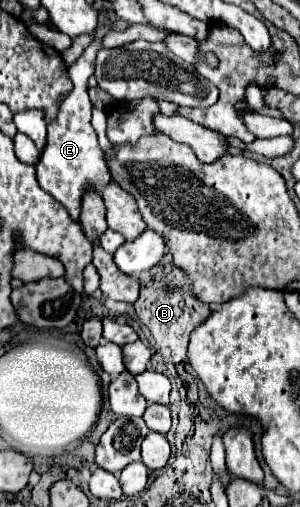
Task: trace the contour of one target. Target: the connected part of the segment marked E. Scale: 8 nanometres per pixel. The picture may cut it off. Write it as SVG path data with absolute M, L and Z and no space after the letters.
M104 21L104 25L94 33L92 43L84 49L82 57L68 69L68 75L70 75L70 79L74 83L74 89L62 101L56 119L48 123L46 147L44 147L42 155L40 155L40 161L36 163L36 179L38 179L40 189L44 189L56 201L60 201L68 209L68 213L70 213L70 217L74 221L78 221L78 217L80 217L82 195L88 189L100 191L102 187L106 187L112 181L108 161L104 157L104 151L98 145L98 135L94 131L94 127L90 125L92 103L90 103L88 87L86 87L88 77L94 73L96 53L102 49L102 39L104 39L104 35L108 31L110 31L110 25L108 25L108 21Z

